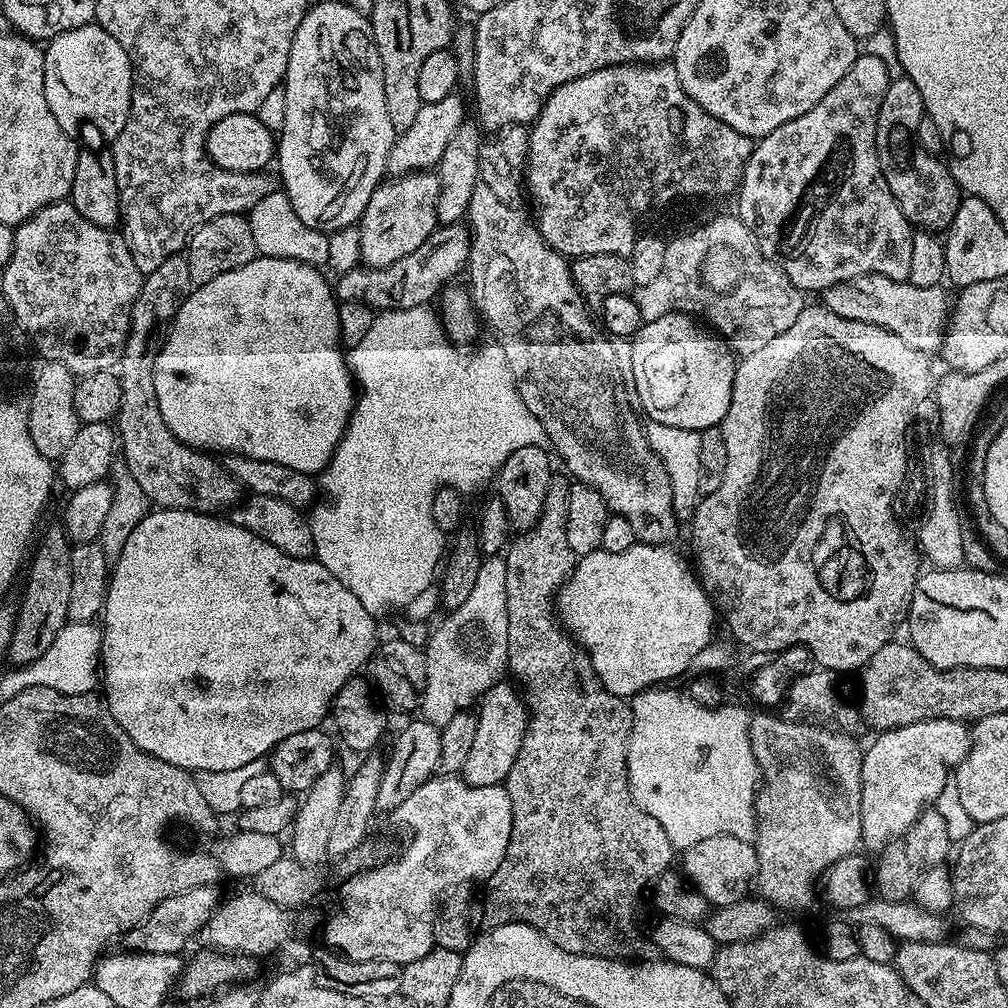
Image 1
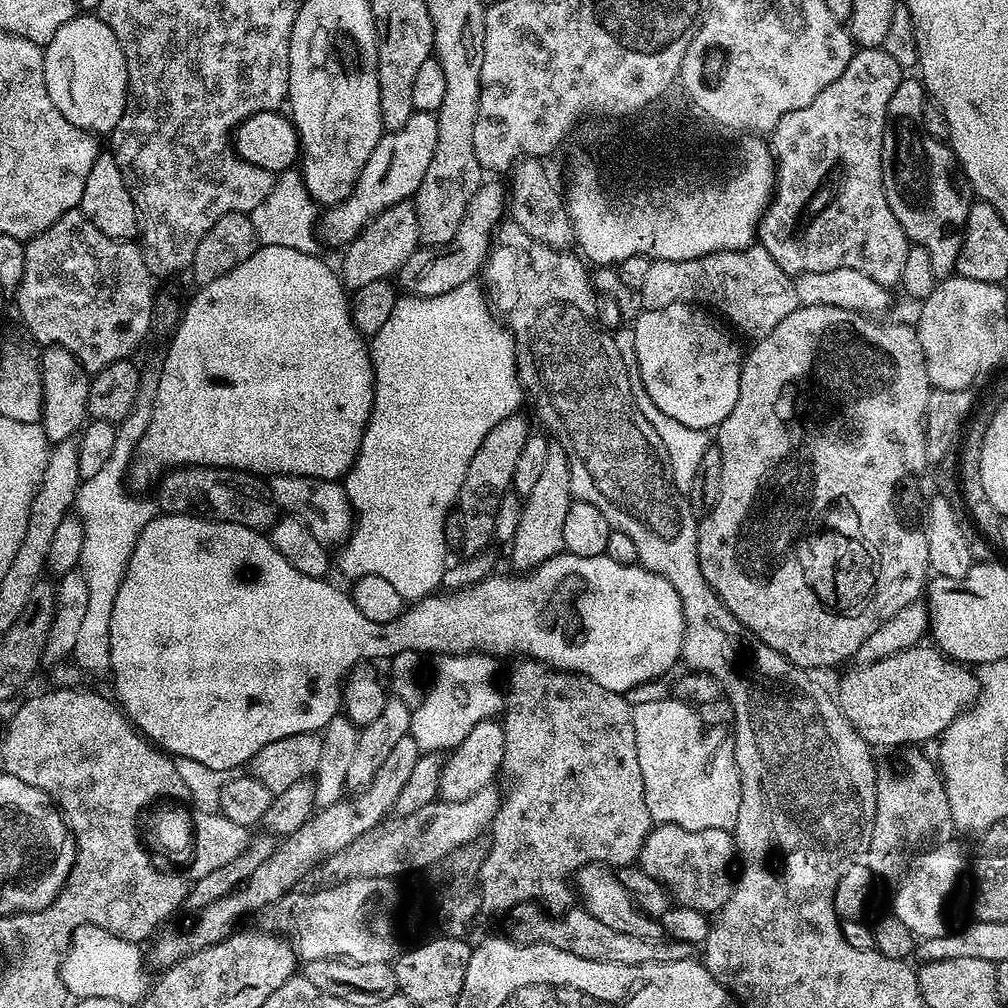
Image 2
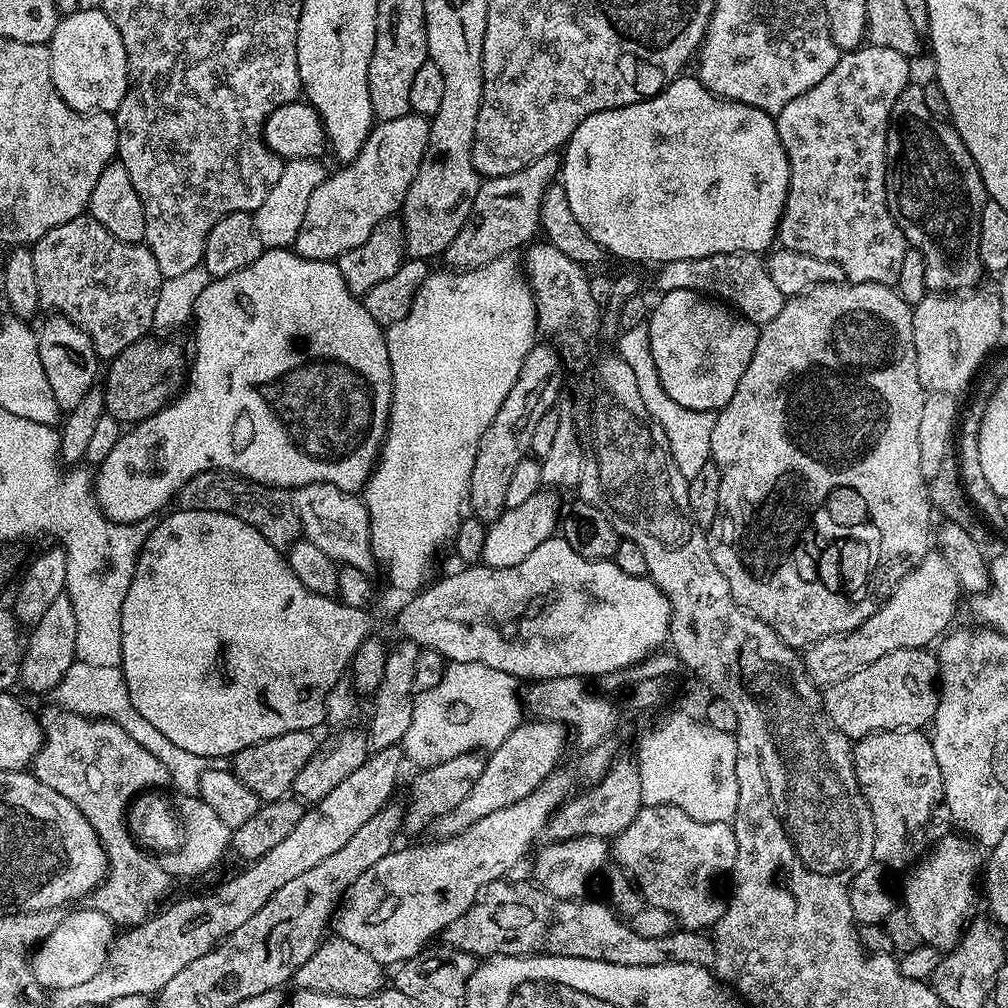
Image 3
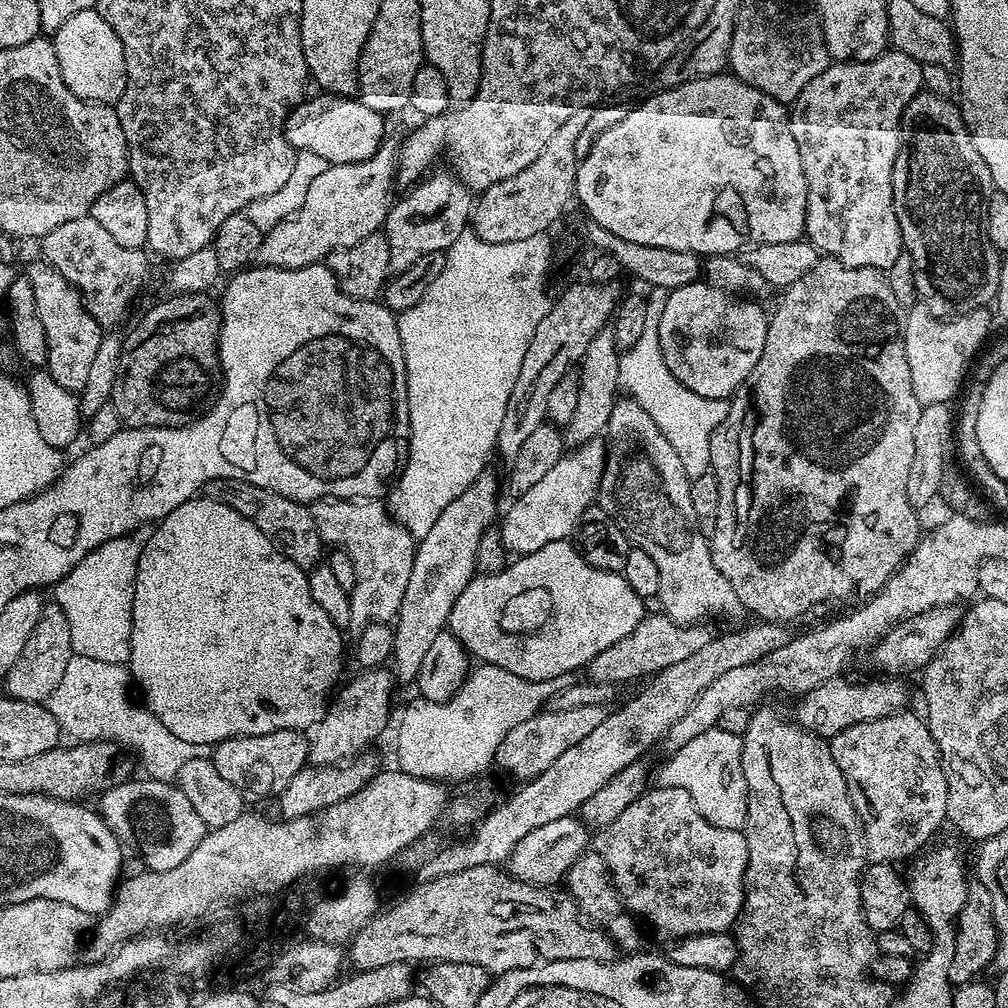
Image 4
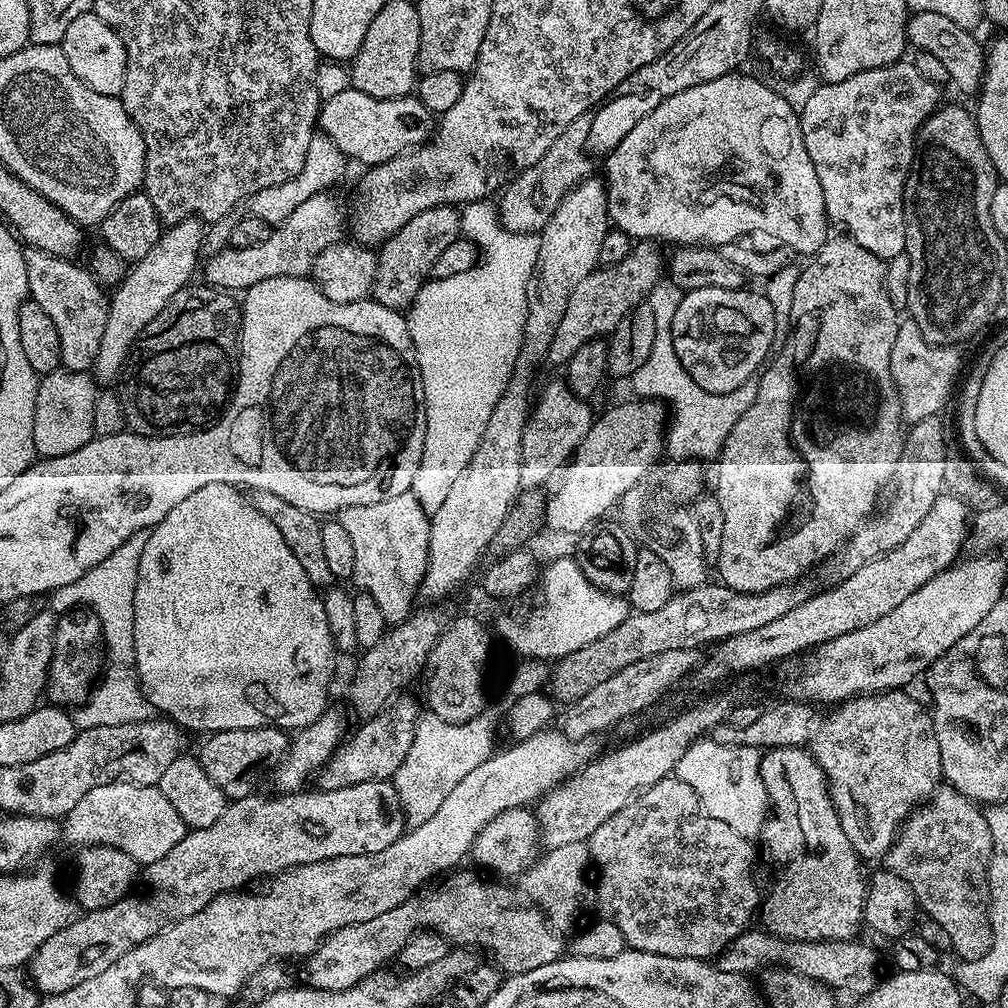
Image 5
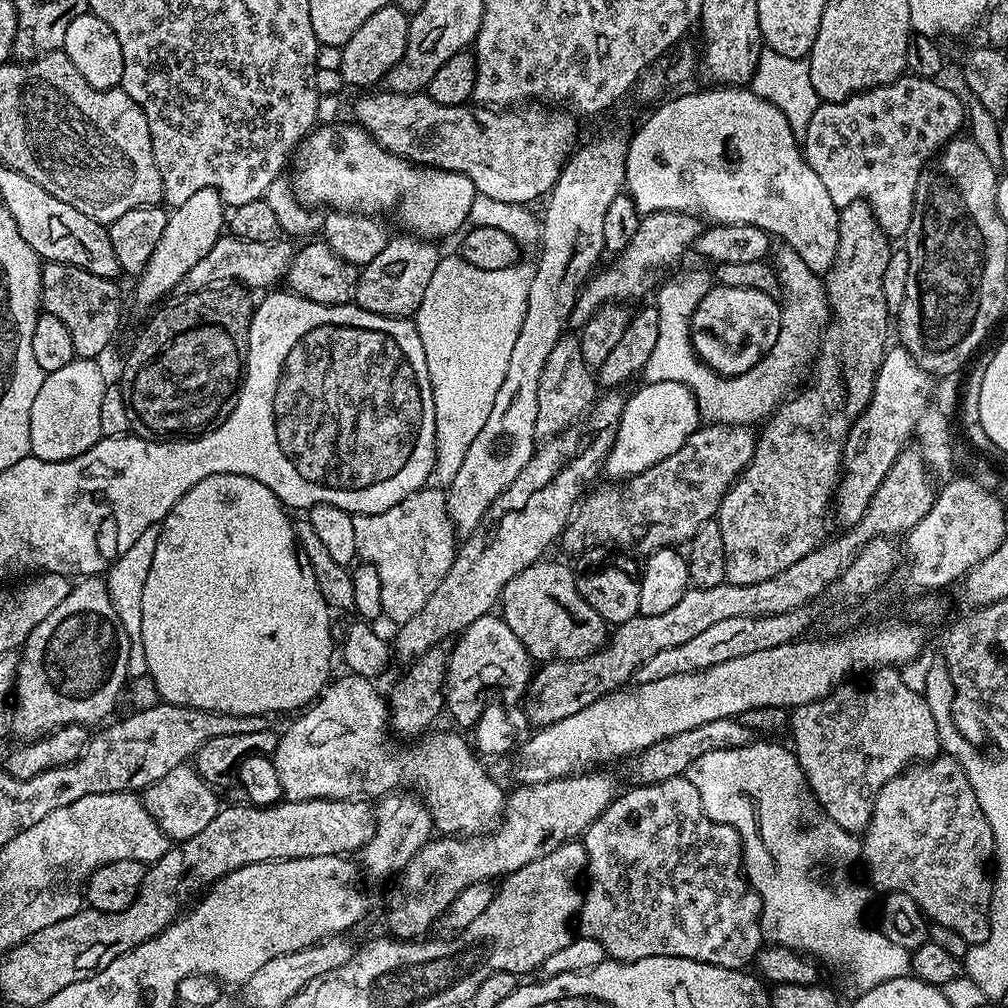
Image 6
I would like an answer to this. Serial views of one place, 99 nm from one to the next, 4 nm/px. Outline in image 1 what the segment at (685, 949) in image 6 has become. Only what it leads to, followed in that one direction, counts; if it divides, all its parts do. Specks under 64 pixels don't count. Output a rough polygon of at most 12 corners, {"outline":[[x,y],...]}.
{"outline":[[706,838],[683,849],[687,883],[716,908],[747,897],[758,858],[749,841]]}

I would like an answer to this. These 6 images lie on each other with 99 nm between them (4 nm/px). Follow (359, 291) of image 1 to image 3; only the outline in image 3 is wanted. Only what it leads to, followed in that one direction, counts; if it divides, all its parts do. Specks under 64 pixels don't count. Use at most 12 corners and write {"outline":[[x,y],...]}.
{"outline":[[551,152],[485,179],[442,253],[452,270],[481,268],[540,232],[557,179]]}

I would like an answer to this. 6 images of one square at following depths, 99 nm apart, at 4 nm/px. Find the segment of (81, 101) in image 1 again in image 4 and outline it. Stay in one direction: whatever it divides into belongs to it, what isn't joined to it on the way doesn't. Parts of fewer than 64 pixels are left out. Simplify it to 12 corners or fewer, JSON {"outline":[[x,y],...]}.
{"outline":[[87,8],[54,33],[62,82],[112,104],[126,86],[122,42]]}

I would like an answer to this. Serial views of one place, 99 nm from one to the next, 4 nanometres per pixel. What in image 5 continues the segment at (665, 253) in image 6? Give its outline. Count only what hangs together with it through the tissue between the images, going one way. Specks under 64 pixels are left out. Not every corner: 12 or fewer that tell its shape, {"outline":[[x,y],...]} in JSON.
{"outline":[[652,242],[586,274],[547,363],[563,366],[647,301],[666,272]]}

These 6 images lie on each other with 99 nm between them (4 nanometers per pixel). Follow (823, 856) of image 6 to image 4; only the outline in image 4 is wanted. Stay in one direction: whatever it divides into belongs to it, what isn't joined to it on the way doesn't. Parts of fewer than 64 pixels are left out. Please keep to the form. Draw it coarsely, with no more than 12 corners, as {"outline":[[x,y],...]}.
{"outline":[[715,727],[675,749],[661,788],[743,829],[742,739]]}

